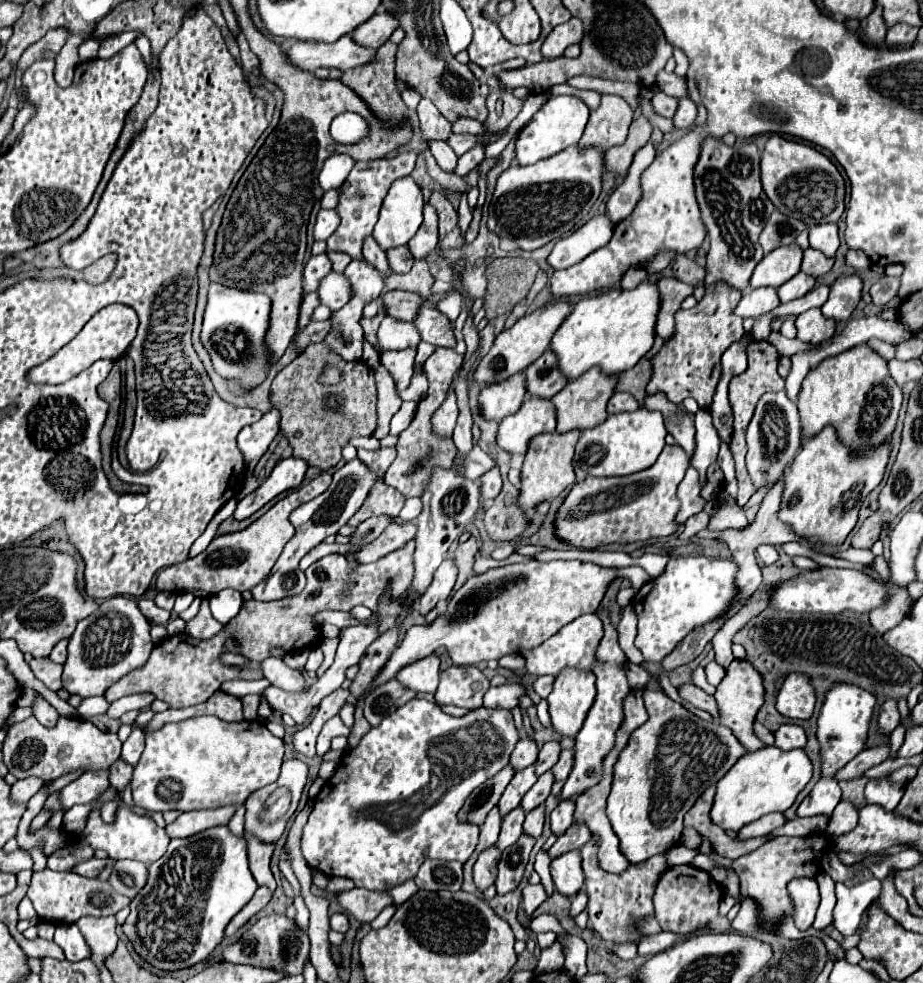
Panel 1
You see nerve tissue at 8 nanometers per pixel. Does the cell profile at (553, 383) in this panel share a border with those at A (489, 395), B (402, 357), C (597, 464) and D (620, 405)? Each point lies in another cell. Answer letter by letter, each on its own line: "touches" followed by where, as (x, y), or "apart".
A: touches (525, 382)
B: apart
C: apart
D: apart

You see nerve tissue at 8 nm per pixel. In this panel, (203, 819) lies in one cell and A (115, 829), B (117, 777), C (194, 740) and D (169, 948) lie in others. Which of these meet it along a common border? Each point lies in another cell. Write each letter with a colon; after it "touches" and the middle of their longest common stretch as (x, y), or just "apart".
A: touches (166, 833)
B: apart
C: touches (209, 808)
D: touches (198, 832)

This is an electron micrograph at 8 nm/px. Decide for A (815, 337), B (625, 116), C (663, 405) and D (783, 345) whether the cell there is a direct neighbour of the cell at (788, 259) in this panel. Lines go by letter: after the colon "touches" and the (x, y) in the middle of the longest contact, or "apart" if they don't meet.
A: apart
B: apart
C: apart
D: apart

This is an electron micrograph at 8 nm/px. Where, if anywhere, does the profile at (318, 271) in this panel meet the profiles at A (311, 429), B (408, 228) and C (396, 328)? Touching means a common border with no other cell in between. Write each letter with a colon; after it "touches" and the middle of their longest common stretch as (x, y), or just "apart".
A: apart
B: apart
C: apart

